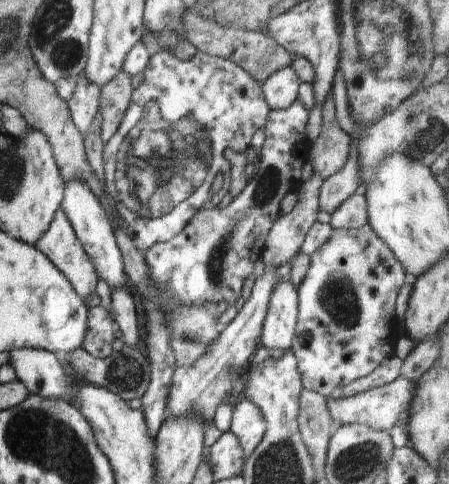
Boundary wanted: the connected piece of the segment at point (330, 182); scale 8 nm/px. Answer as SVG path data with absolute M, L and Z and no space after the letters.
M352 138L350 156L344 162L344 166L328 178L324 179L320 186L319 210L332 213L339 208L345 200L348 200L361 188L362 176L360 176L360 160L358 160L358 138Z

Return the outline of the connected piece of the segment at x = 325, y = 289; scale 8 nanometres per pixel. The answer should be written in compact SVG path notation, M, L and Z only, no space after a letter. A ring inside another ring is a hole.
M366 223L357 229L333 229L328 242L310 256L310 268L298 286L298 318L291 351L297 360L304 389L323 397L332 390L368 376L384 358L394 354L396 298L404 286L404 267L385 242Z

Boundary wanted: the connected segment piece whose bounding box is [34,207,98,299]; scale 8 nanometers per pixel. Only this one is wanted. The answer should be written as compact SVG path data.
M62 207L56 210L54 220L52 220L48 230L42 234L42 238L34 244L36 250L40 250L48 260L52 261L52 264L58 268L62 274L68 279L68 282L74 288L74 292L80 296L80 298L86 299L96 288L98 284L97 272L92 264L92 260L86 254L82 243L78 240L74 229L64 212Z

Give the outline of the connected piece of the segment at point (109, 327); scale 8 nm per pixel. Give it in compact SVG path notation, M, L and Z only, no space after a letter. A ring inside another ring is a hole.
M102 305L89 308L88 332L84 334L84 344L80 348L90 356L102 359L110 356L118 344L119 333L114 328L110 312Z

